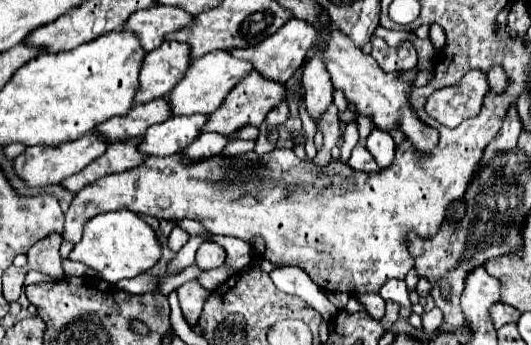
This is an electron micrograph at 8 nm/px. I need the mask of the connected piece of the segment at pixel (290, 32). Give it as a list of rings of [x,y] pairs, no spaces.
[[[291,18],[283,28],[279,28],[275,34],[271,34],[271,38],[265,38],[263,42],[259,42],[259,46],[251,46],[247,50],[233,50],[231,54],[235,58],[253,62],[255,70],[261,72],[265,78],[287,82],[301,68],[301,64],[305,62],[307,52],[313,48],[315,40],[317,40],[317,28],[313,24],[309,24],[307,20],[301,20],[301,18]]]

